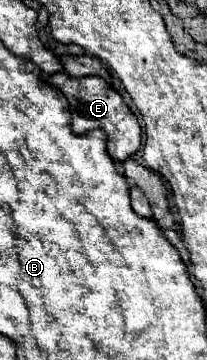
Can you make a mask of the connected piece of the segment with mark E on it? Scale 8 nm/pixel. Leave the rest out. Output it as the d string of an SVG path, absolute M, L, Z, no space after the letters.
M54 73L48 77L48 83L58 87L66 95L72 109L72 131L76 135L92 129L104 129L108 135L108 153L114 161L124 161L138 151L142 143L142 129L138 117L124 103L122 95L114 91L102 77L68 77L64 73Z

